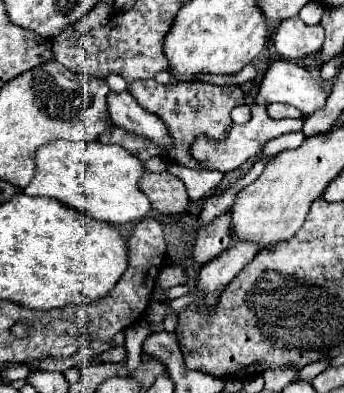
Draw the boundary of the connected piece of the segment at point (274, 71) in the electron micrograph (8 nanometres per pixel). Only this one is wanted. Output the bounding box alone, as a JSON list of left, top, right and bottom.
[255,59,328,117]

